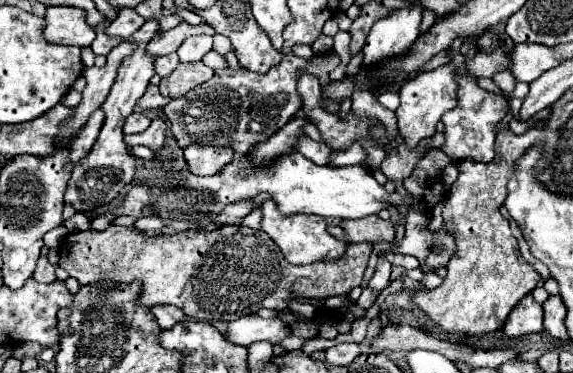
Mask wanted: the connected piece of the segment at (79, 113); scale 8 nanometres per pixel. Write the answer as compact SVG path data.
M123 41L107 55L105 67L87 67L83 71L83 77L87 79L87 87L81 93L83 95L81 103L77 107L73 107L73 115L67 121L63 121L63 137L71 137L71 133L77 133L81 129L81 125L87 123L91 113L103 105L103 101L107 99L109 89L117 77L117 69L119 69L123 57L133 53L135 47L137 45Z

